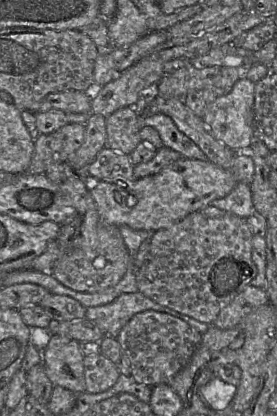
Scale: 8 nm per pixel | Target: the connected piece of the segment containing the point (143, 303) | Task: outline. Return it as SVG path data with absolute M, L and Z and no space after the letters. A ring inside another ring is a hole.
M139 291L124 293L108 304L87 308L85 319L94 322L104 336L117 338L122 328L134 315L146 310L163 312L180 318L201 334L205 333L211 325L214 325L198 321L174 309L158 304Z

